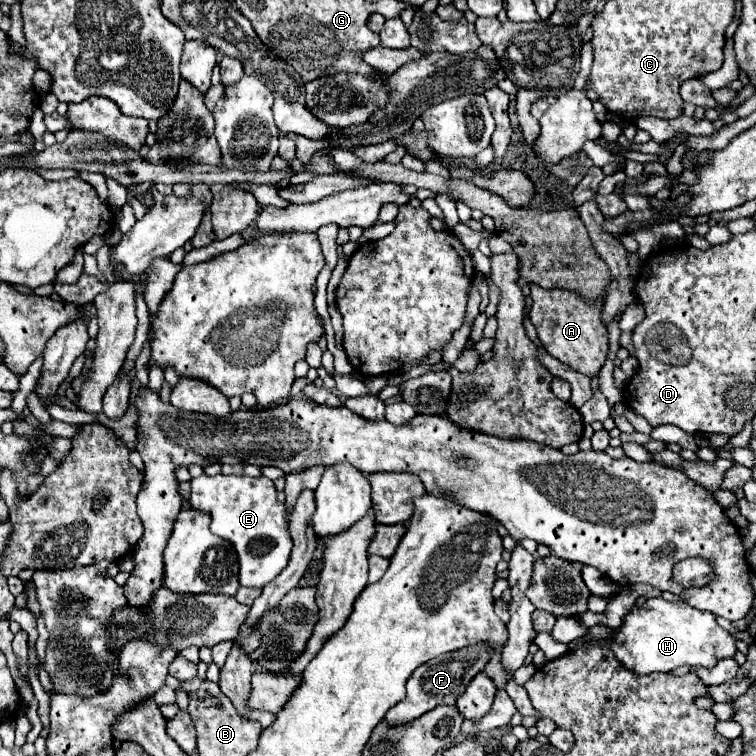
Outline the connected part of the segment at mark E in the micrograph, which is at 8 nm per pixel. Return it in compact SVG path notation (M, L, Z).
M202 474L198 478L192 478L192 494L188 502L194 510L208 512L212 518L210 530L234 546L238 554L242 586L264 588L264 584L272 582L278 572L286 568L292 550L292 538L288 536L284 504L278 502L272 480L264 476L248 478Z

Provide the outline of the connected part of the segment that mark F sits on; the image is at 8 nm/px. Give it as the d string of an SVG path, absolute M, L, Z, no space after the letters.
M484 644L480 646L474 646L474 648L464 648L464 650L456 650L452 654L444 654L436 660L430 660L426 664L422 664L406 682L406 698L400 700L400 704L392 706L388 710L388 716L384 716L384 722L396 726L396 724L406 724L406 722L412 722L416 718L420 718L422 714L430 712L432 708L436 706L442 706L442 704L450 704L454 706L456 704L456 698L466 690L468 682L486 666L490 654L486 652Z

